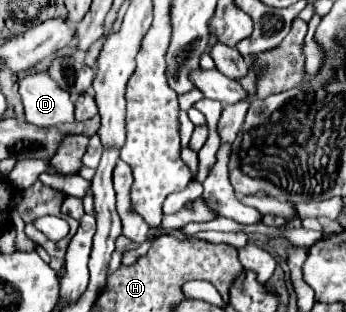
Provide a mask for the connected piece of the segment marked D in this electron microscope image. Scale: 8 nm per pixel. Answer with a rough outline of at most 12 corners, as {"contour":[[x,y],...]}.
{"contour":[[47,72],[27,74],[19,92],[29,124],[75,120],[69,92]]}

